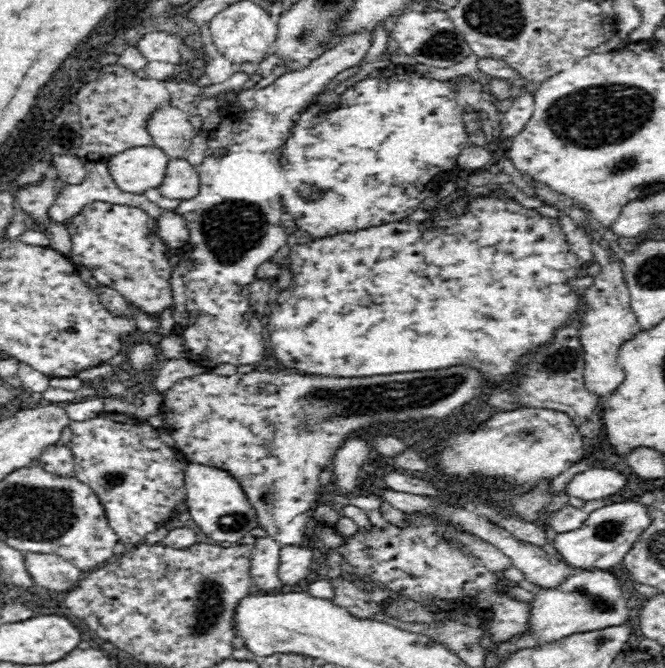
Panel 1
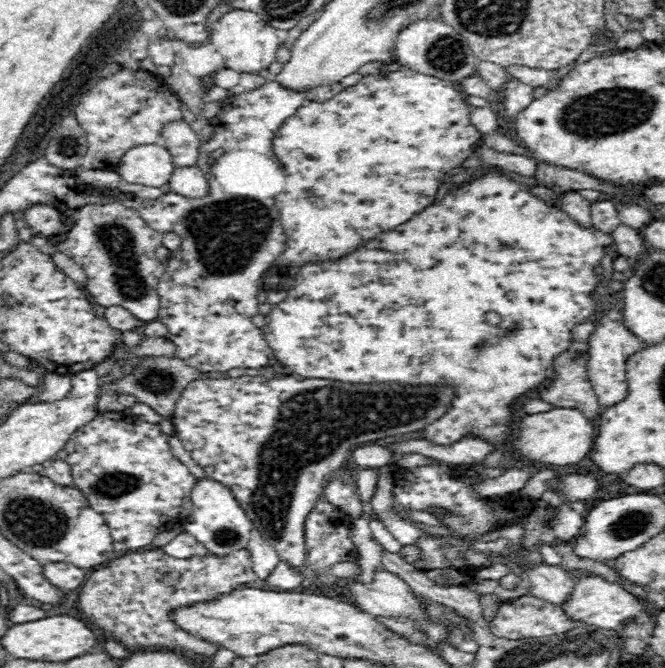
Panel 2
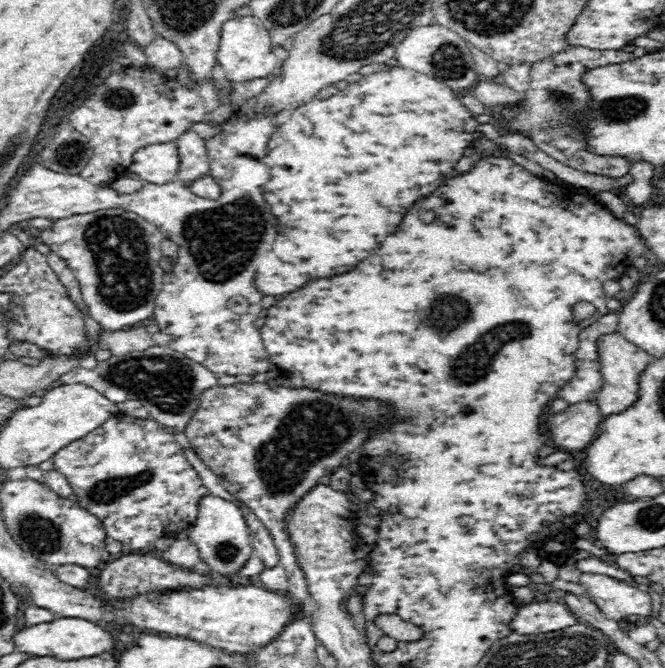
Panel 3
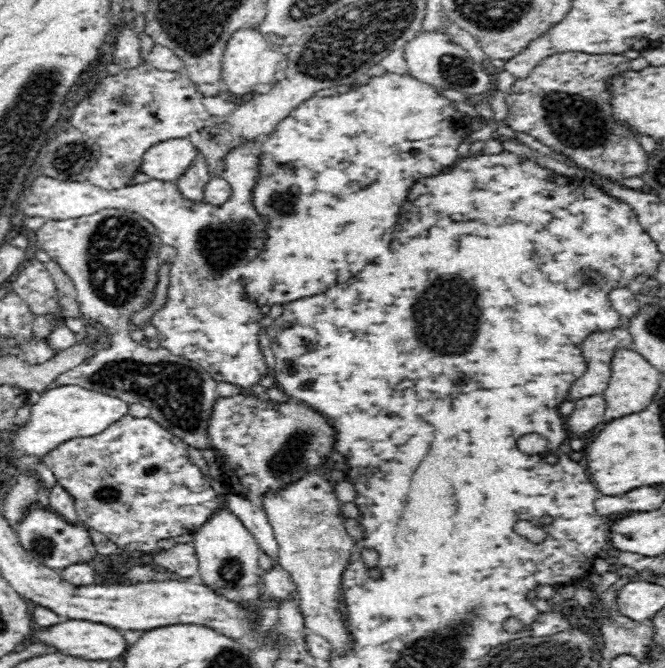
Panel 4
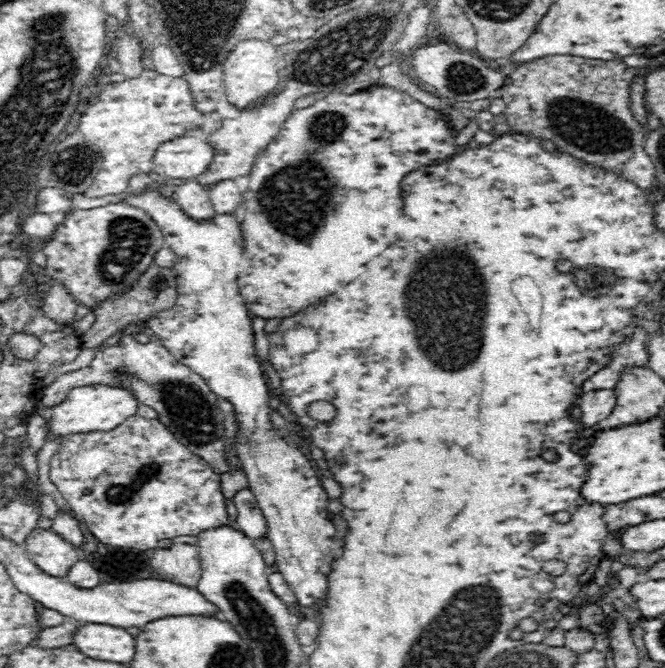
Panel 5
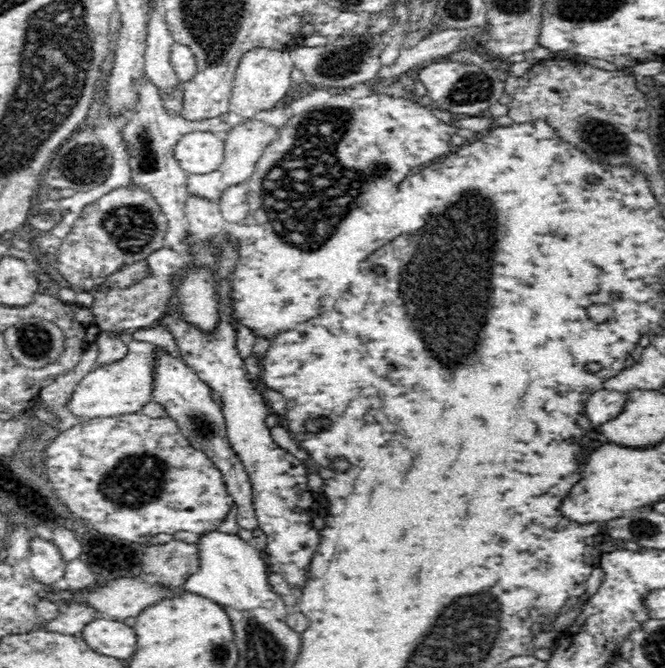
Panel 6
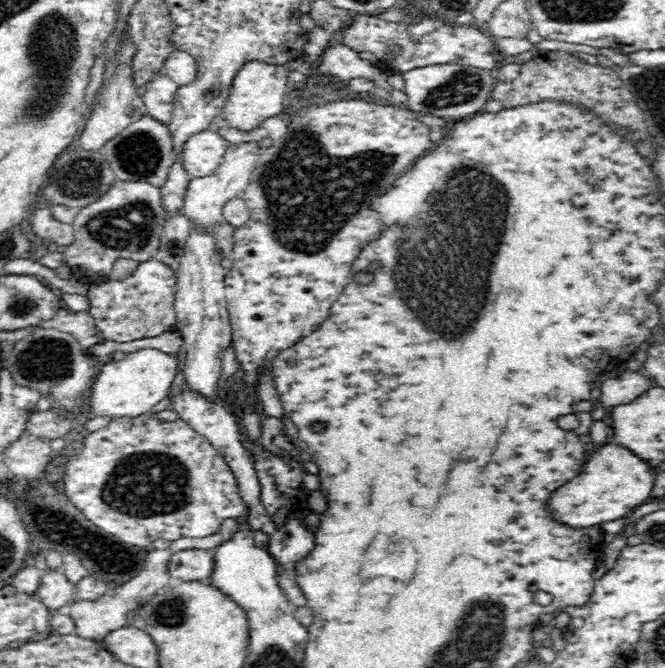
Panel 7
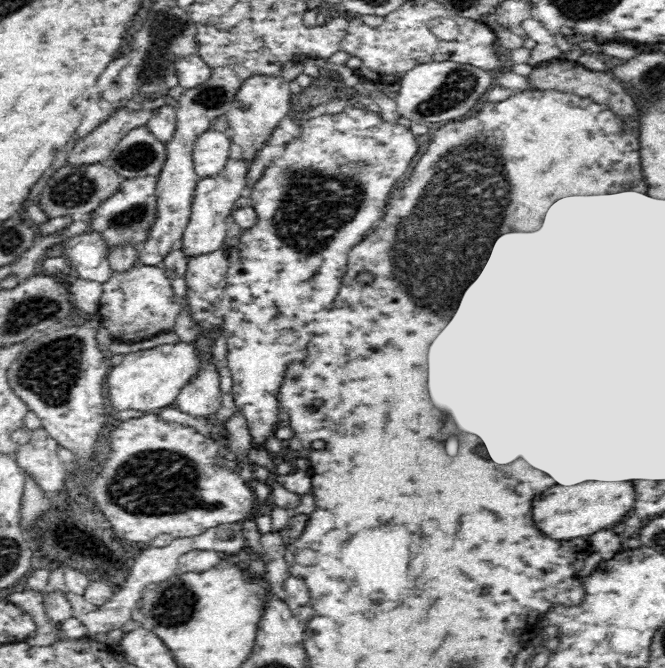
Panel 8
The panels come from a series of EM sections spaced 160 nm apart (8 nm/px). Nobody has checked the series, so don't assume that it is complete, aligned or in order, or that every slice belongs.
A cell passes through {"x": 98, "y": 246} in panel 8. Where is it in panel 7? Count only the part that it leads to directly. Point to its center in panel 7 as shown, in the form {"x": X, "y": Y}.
{"x": 45, "y": 228}

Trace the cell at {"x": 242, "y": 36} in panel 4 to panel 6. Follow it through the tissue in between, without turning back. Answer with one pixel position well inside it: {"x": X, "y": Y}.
{"x": 263, "y": 78}

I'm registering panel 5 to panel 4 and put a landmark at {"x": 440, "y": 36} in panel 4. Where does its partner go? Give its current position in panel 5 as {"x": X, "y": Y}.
{"x": 440, "y": 36}

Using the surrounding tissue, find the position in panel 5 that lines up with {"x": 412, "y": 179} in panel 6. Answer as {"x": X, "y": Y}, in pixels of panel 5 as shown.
{"x": 408, "y": 177}

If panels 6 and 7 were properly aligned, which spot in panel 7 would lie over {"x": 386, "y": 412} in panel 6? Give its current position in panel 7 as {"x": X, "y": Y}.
{"x": 388, "y": 410}

